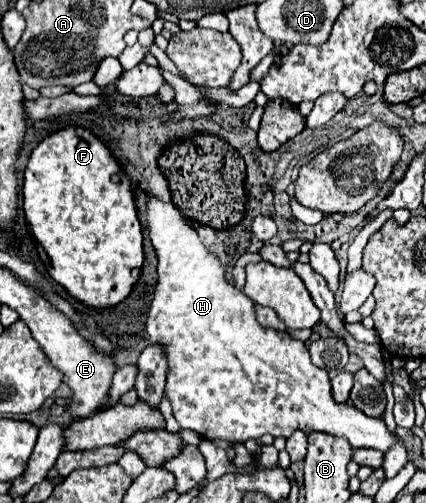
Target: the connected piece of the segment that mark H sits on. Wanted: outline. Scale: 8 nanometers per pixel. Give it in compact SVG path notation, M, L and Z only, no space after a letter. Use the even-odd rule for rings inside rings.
M151 198L149 204L147 204L147 226L149 226L149 236L151 236L151 242L153 242L153 248L157 252L157 258L159 258L159 264L157 264L157 272L159 272L159 282L155 286L155 298L151 302L151 310L149 310L149 316L147 316L147 322L145 322L145 332L149 336L149 340L153 344L165 344L167 346L167 358L169 358L169 372L167 372L167 386L165 386L165 394L169 396L171 400L171 406L173 406L173 416L175 420L179 422L181 428L189 428L189 430L195 430L201 438L205 440L213 440L213 438L221 438L221 440L229 440L229 442L247 442L249 438L255 438L259 440L265 432L271 434L271 436L285 436L289 438L297 428L303 430L303 432L313 432L313 430L319 430L319 432L327 432L327 434L333 434L333 436L341 436L341 438L347 438L349 444L353 448L375 448L375 450L381 450L381 452L387 452L391 446L395 444L403 444L403 438L399 438L397 434L393 434L387 424L383 422L383 418L369 418L367 414L363 414L359 408L351 406L351 404L337 404L333 400L333 394L331 394L331 386L329 386L329 376L323 368L317 368L311 358L309 358L309 352L307 352L307 346L305 342L301 340L295 340L291 338L287 332L277 332L273 328L263 328L257 320L255 320L255 310L253 310L253 302L241 292L237 290L235 286L231 286L227 280L225 280L225 270L221 266L221 262L205 248L205 244L199 240L199 236L189 228L189 222L187 218L173 206L173 204L167 204L159 198Z

